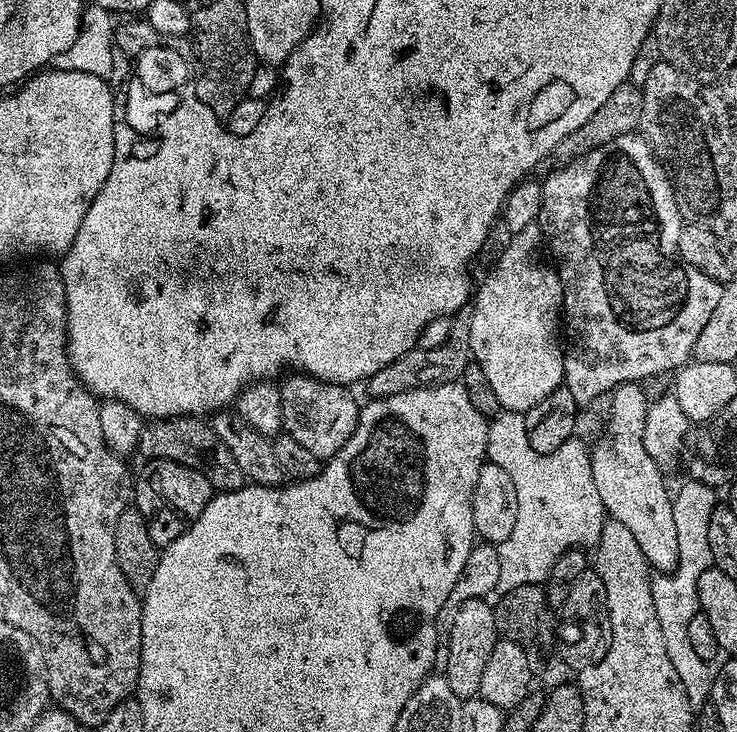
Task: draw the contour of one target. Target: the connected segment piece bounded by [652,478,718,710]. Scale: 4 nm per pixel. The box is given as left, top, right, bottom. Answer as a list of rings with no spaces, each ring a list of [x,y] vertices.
[[[691,478],[685,481],[680,489],[675,489],[672,497],[674,527],[678,530],[680,565],[675,572],[660,574],[653,579],[652,597],[658,622],[662,626],[662,638],[666,642],[666,654],[670,654],[670,662],[678,678],[682,678],[682,686],[686,686],[686,698],[691,702],[693,709],[699,710],[709,703],[714,672],[709,661],[694,654],[693,648],[690,647],[690,637],[686,635],[686,626],[690,618],[694,618],[700,612],[698,578],[703,571],[712,567],[708,527],[710,514],[717,506],[718,497],[716,497],[717,489],[713,485],[703,484]]]

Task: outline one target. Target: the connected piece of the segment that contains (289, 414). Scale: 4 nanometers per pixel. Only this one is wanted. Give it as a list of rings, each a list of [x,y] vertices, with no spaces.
[[[292,374],[285,384],[279,385],[282,398],[282,420],[284,432],[298,446],[306,446],[322,462],[338,454],[342,446],[354,434],[356,423],[360,421],[361,405],[352,397],[353,389],[343,384],[331,384],[307,374]]]

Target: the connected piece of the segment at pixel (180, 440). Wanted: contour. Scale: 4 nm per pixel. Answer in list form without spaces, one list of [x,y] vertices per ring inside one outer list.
[[[170,416],[166,420],[145,423],[140,432],[138,452],[139,455],[144,455],[145,461],[170,459],[190,467],[191,470],[200,471],[209,479],[216,492],[233,492],[235,488],[242,488],[246,483],[242,466],[234,462],[234,454],[230,454],[222,438],[214,434],[211,423],[199,416]]]

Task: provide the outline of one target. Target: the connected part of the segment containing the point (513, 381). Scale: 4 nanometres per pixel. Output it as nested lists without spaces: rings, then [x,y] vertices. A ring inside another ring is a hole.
[[[539,223],[512,233],[510,246],[506,246],[506,251],[502,258],[498,258],[495,266],[483,273],[484,281],[481,284],[479,281],[474,292],[472,321],[468,323],[468,347],[472,349],[472,360],[480,365],[482,374],[486,374],[486,382],[490,382],[490,390],[498,394],[498,402],[505,412],[526,413],[538,406],[538,402],[542,402],[546,394],[564,383],[564,353],[562,340],[558,335],[558,313],[564,306],[564,287],[560,281],[560,273],[549,263],[542,251],[544,243]]]

